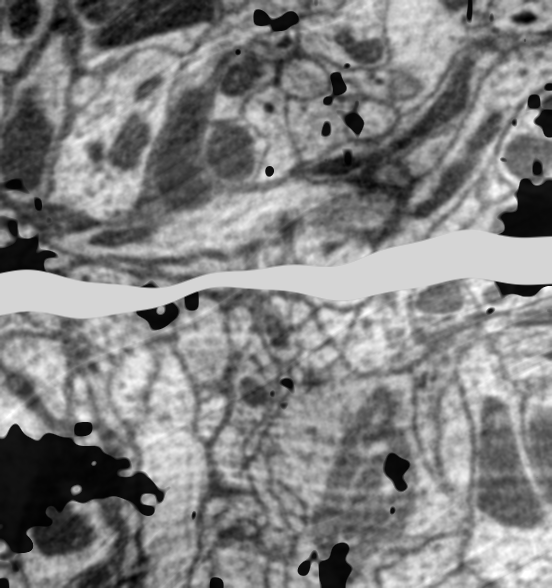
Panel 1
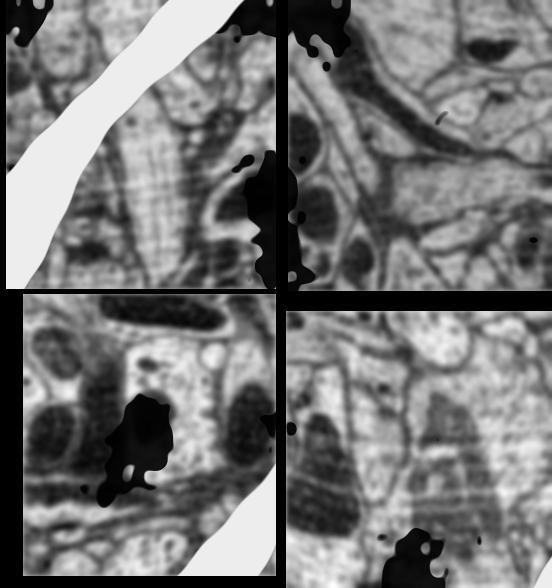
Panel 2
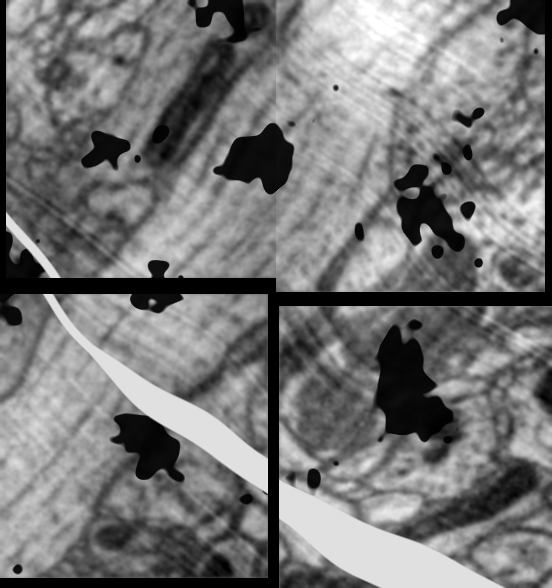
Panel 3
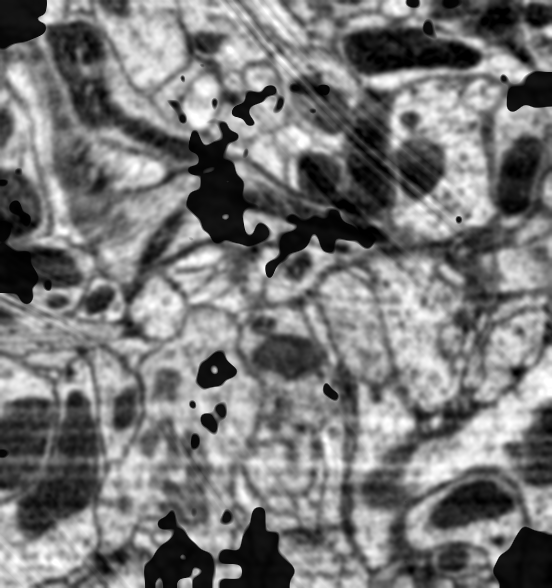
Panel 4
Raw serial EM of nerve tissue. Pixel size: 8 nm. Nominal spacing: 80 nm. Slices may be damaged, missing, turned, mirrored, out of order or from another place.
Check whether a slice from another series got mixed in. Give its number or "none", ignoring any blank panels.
3

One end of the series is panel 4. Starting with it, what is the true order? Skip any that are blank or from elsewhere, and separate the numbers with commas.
4, 2, 1

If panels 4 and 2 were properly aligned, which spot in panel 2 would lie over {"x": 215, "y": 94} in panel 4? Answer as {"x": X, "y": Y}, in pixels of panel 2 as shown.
{"x": 489, "y": 96}

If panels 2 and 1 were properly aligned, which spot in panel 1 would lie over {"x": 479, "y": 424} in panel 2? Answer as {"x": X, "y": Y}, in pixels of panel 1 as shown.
{"x": 346, "y": 426}

